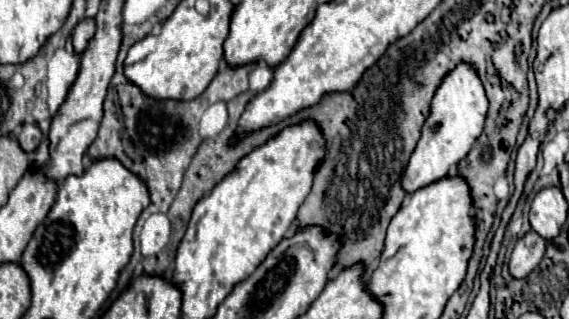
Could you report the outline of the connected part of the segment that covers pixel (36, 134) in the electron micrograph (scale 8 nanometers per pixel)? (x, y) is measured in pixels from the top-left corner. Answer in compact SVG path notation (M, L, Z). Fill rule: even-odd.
M24 124L22 132L16 136L16 140L24 152L32 152L38 148L38 144L42 140L42 132L36 124Z

